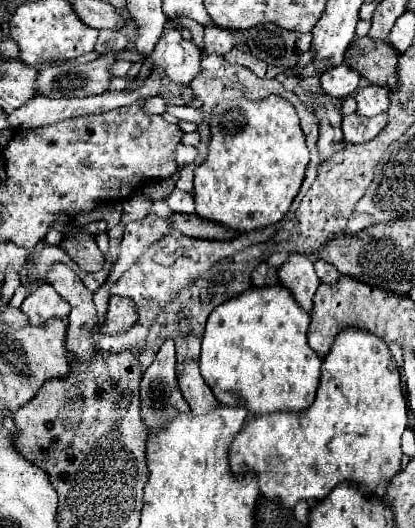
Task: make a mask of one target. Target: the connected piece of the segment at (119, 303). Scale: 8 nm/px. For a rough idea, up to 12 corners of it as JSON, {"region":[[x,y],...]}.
{"region":[[111,296],[105,324],[95,332],[111,336],[129,330],[137,320],[133,300]]}

